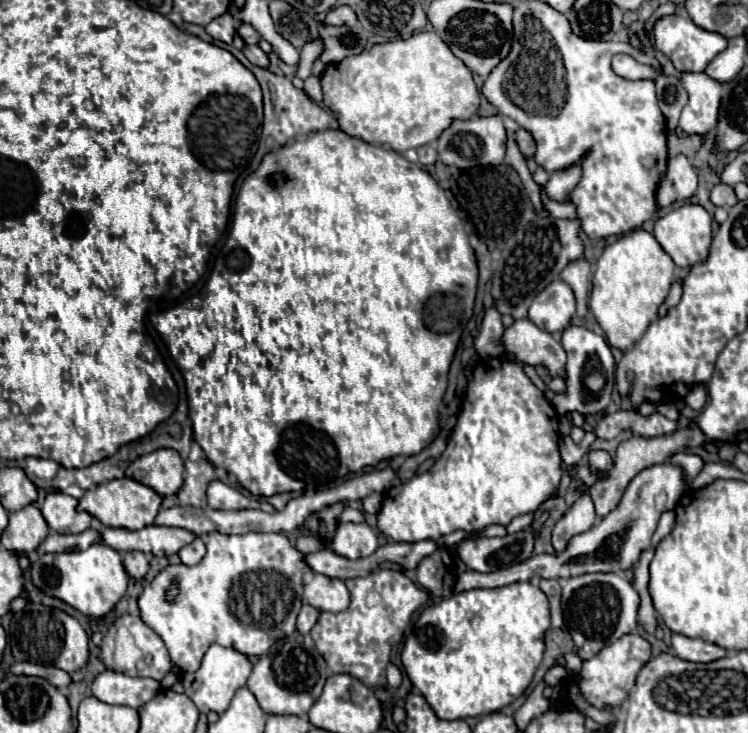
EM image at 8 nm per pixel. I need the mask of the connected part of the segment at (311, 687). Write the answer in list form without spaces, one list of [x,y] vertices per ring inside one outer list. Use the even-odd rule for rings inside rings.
[[[285,637],[277,641],[269,653],[261,655],[253,665],[253,673],[247,681],[249,691],[257,697],[261,709],[271,715],[307,715],[311,705],[319,699],[325,679],[331,675],[325,659],[315,647],[305,647],[305,643],[295,641],[295,637]]]

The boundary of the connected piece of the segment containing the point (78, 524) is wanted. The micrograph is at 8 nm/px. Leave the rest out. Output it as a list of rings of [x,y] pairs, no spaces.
[[[49,493],[41,505],[41,513],[49,527],[59,533],[81,533],[91,527],[93,517],[85,511],[77,511],[77,499],[65,493]]]

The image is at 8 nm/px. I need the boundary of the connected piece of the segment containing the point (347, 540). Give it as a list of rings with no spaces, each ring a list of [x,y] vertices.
[[[341,523],[331,541],[331,549],[349,559],[369,557],[377,547],[377,535],[367,523]]]

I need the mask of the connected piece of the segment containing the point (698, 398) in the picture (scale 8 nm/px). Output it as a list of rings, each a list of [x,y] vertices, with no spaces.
[[[693,385],[691,389],[691,395],[689,395],[689,407],[699,411],[703,409],[703,401],[707,399],[707,393],[705,393],[705,387],[703,385]]]

